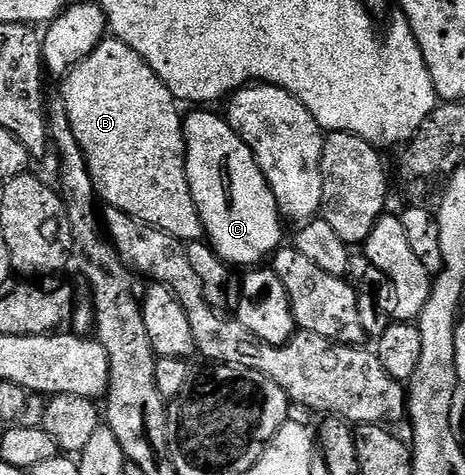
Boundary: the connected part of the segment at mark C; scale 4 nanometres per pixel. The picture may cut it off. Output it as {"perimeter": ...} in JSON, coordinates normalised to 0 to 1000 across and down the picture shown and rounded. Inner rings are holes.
{"perimeter":[[[419,229],[394,255],[394,293],[402,299],[402,379],[428,463],[437,476],[443,509],[477,541],[490,558],[508,554],[514,566],[540,566],[566,543],[589,539],[609,503],[613,463],[596,432],[596,415],[587,415],[587,398],[578,398],[578,381],[570,381],[570,364],[553,347],[535,305],[518,297],[518,288],[477,240],[460,242],[454,229]]]}

